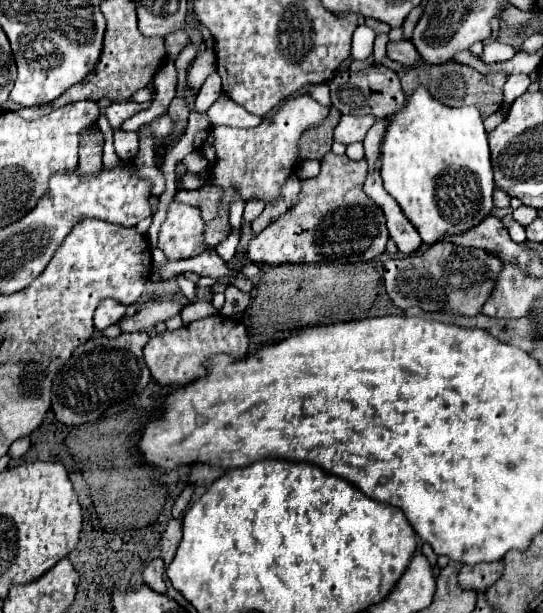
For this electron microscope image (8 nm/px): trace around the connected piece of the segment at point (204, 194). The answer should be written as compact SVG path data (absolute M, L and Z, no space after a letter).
M206 184L200 190L177 190L173 200L199 207L203 220L207 222L217 215L217 206L219 206L221 196L223 193L219 186Z

